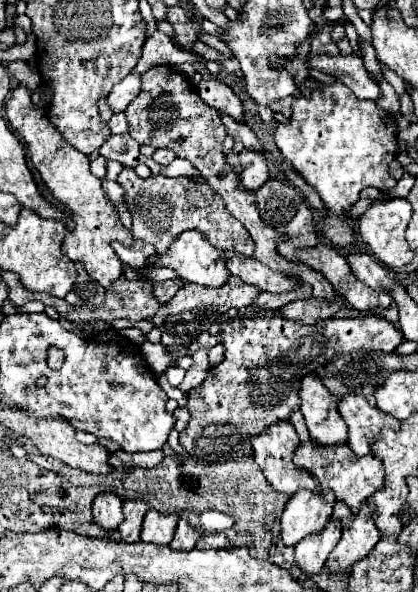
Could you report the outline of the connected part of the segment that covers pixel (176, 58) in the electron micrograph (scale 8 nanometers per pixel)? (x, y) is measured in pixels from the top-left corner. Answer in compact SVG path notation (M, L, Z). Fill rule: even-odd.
M155 32L153 36L149 36L143 44L143 54L137 62L137 66L133 68L133 74L145 74L149 68L153 66L161 66L161 64L171 64L171 66L181 66L181 64L193 64L193 68L199 72L203 78L212 78L212 74L203 64L202 57L197 52L181 52L179 48L175 48L171 44L171 38L163 32Z

